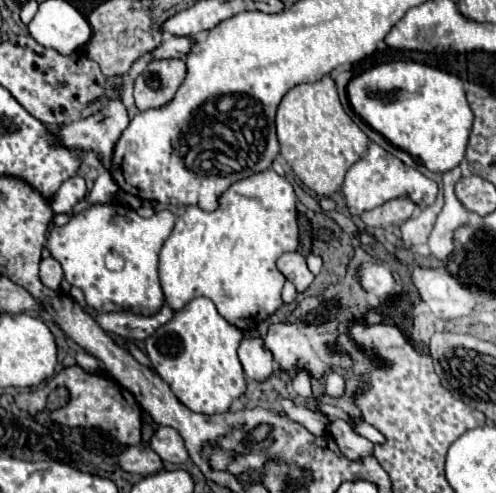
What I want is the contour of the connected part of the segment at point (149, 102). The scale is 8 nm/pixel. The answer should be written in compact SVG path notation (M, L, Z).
M180 59L150 61L134 81L134 99L140 111L160 109L170 103L186 79L186 65Z

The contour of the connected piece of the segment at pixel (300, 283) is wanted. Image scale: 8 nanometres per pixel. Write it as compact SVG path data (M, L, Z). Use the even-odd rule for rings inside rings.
M284 253L278 261L276 261L276 265L278 265L278 269L280 269L280 273L288 279L288 281L292 281L294 283L294 287L302 293L302 291L306 291L310 285L312 285L312 281L314 281L314 275L308 271L308 267L306 267L306 259L300 255L300 253Z

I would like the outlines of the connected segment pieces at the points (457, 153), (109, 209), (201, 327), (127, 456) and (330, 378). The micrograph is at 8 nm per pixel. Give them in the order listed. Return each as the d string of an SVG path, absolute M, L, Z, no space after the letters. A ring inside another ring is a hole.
M414 61L382 63L356 75L348 83L348 99L364 123L394 147L418 157L428 171L446 173L464 161L472 111L462 81L456 75Z
M122 203L92 205L90 209L74 215L68 225L54 227L48 237L48 249L52 257L60 261L66 281L84 291L88 307L100 313L114 311L118 307L120 311L150 317L164 305L164 293L158 281L158 255L172 233L172 227L174 215L166 209L144 219ZM110 251L124 255L124 267L120 271L106 269L104 257Z
M196 297L186 307L176 311L174 317L166 325L158 327L154 331L154 335L150 335L146 339L146 353L148 353L150 363L156 369L156 373L170 385L172 393L178 397L180 403L184 403L194 413L214 415L228 411L230 403L246 391L244 371L242 371L242 365L236 355L240 341L242 341L242 331L238 327L230 325L218 313L216 305L208 297Z
M134 445L124 449L118 457L116 463L128 471L128 473L138 473L138 475L152 475L162 469L162 459L146 445Z
M330 371L330 373L326 375L324 391L326 391L328 395L332 395L332 397L342 395L342 393L344 393L344 379L342 379L342 375L336 373L336 371Z

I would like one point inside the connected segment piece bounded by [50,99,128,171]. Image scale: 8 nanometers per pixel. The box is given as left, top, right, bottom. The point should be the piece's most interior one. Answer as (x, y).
(100, 133)

